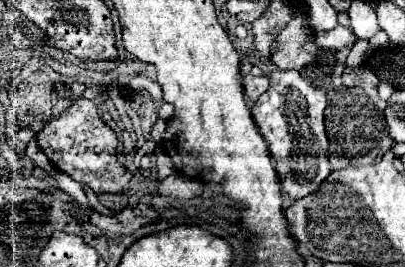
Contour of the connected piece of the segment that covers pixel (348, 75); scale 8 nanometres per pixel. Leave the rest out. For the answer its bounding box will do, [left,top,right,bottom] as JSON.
[342,68,386,110]

